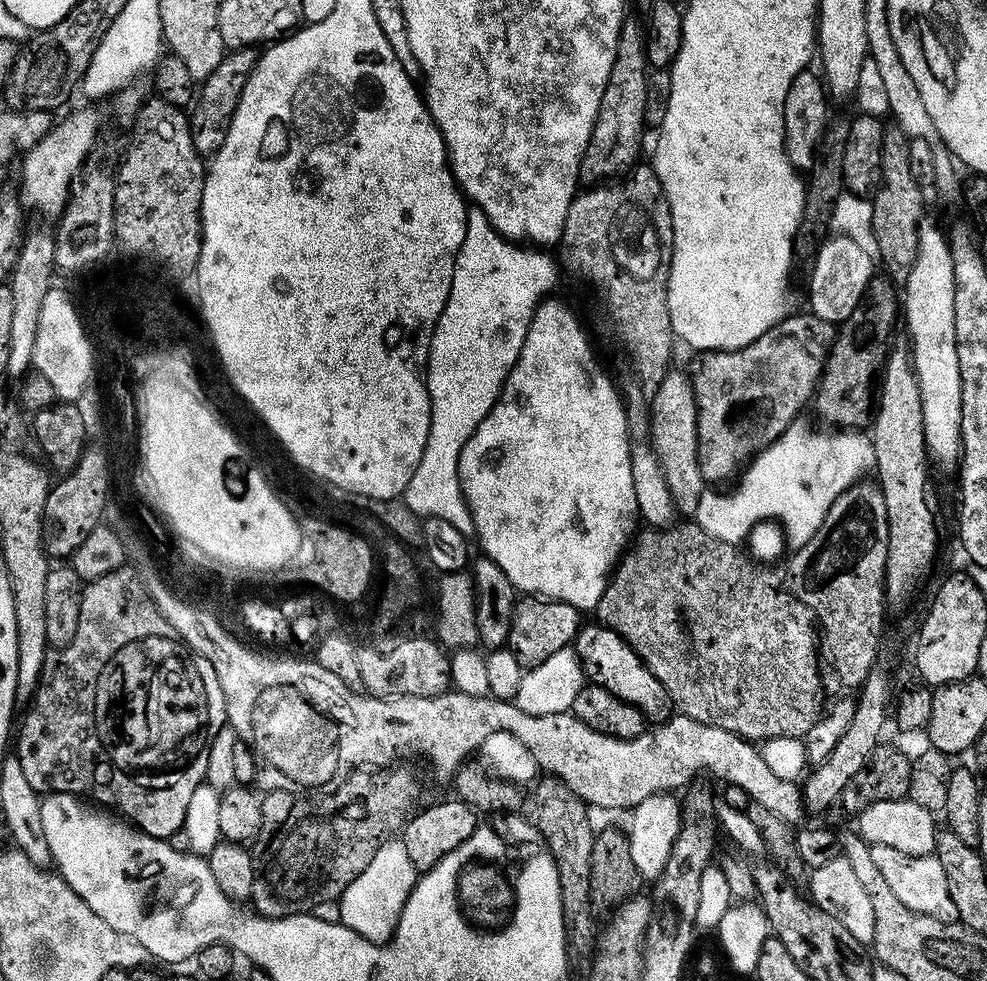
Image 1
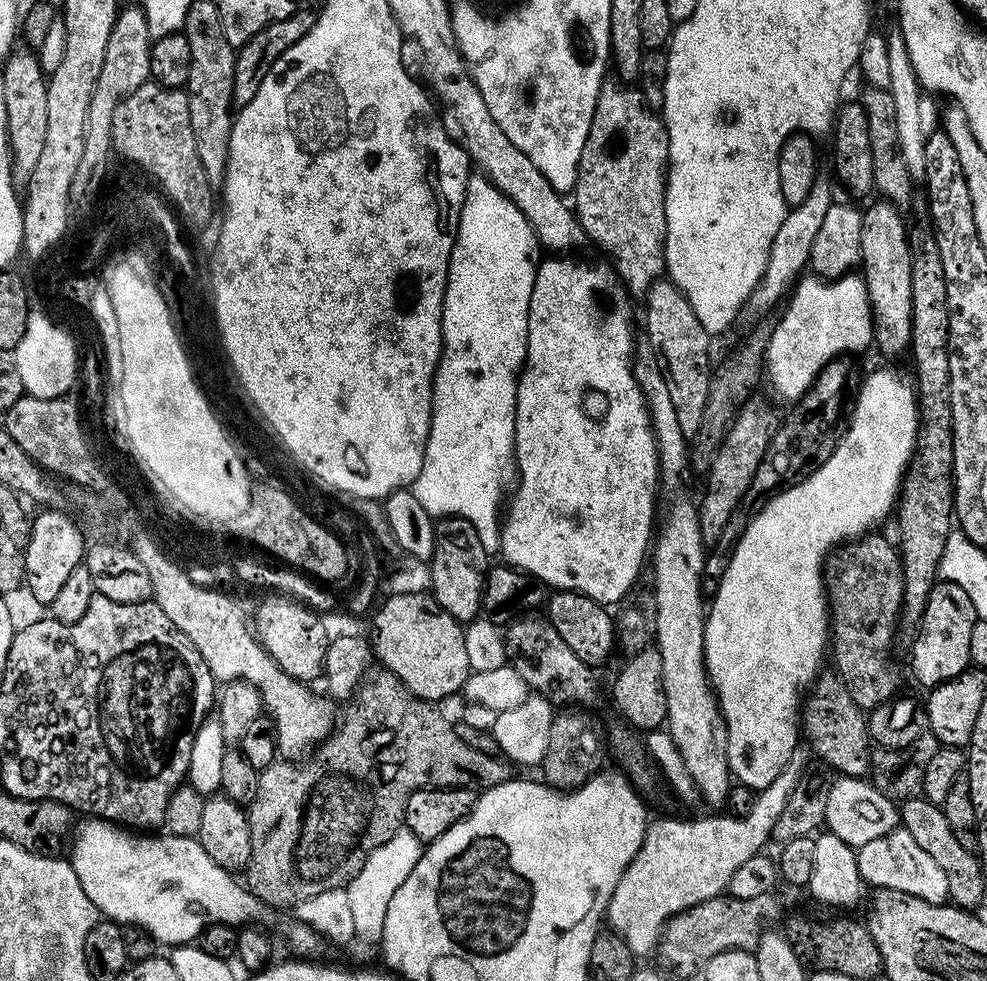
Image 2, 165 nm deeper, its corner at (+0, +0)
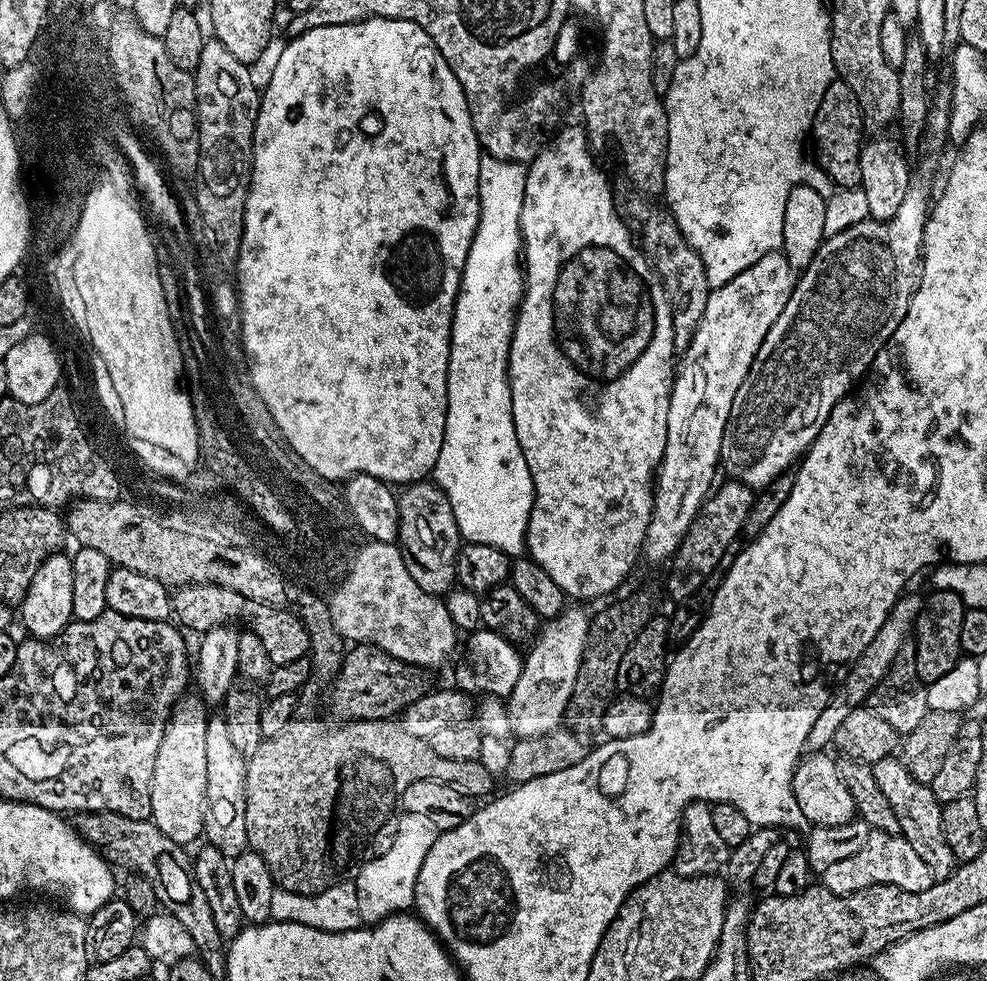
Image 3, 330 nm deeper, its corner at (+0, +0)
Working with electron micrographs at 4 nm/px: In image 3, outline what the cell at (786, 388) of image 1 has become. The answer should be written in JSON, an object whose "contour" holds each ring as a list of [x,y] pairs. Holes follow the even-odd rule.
{"contour":[[[731,478],[725,481],[701,504],[694,522],[690,522],[690,530],[670,561],[672,569],[668,572],[668,596],[672,600],[690,599],[711,578],[712,571],[720,568],[722,554],[726,554],[730,542],[737,540],[744,531],[746,514],[750,514],[752,509],[753,489]]]}

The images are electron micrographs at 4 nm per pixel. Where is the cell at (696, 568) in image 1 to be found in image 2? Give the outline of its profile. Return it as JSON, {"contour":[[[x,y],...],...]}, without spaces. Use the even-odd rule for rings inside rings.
{"contour":[[[824,670],[816,677],[811,685],[810,691],[802,700],[802,732],[808,735],[807,743],[811,751],[816,752],[836,771],[840,776],[855,776],[864,778],[870,772],[870,737],[868,735],[868,722],[866,719],[865,709],[860,708],[850,698],[850,690],[840,681],[840,677],[835,671]]]}

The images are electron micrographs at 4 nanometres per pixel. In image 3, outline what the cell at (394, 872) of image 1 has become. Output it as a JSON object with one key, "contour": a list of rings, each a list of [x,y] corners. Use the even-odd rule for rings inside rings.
{"contour":[[[408,812],[401,815],[399,832],[391,843],[390,849],[364,864],[354,877],[353,884],[361,923],[368,926],[380,923],[386,917],[407,911],[413,905],[418,871],[437,835],[437,829],[432,827],[429,820],[422,815]]]}

